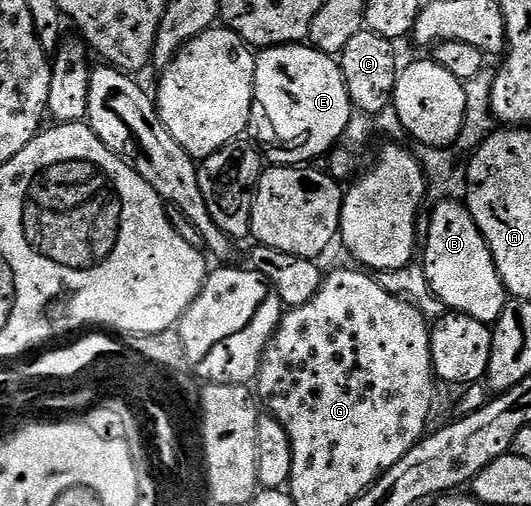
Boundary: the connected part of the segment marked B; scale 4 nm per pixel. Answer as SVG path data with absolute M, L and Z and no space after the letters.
M461 200L440 201L433 208L430 226L424 229L424 268L430 292L447 305L447 310L463 313L477 321L497 321L508 303L508 294L496 271L492 251L476 227L470 210Z

